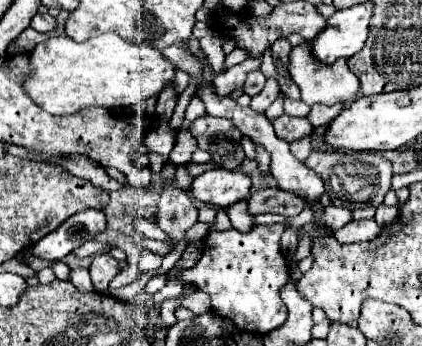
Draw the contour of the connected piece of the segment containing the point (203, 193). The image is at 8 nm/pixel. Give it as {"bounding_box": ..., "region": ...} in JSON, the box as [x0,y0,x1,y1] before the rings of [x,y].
{"bounding_box":[193,169,251,207],"region":[[[211,169],[193,179],[193,197],[205,205],[229,207],[233,203],[249,199],[251,179],[243,171]]]}

